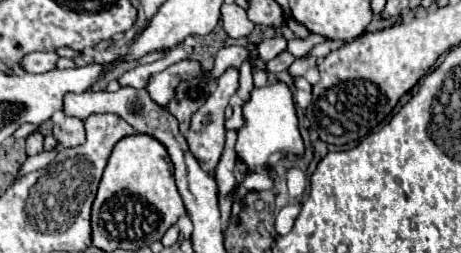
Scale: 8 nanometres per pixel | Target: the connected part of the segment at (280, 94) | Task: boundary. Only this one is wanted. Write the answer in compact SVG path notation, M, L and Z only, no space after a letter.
M272 81L264 87L254 87L250 99L242 105L242 117L244 117L244 127L238 129L236 157L246 163L248 171L254 171L258 167L270 171L272 153L284 153L284 155L304 153L304 141L298 129L294 95L284 81Z

